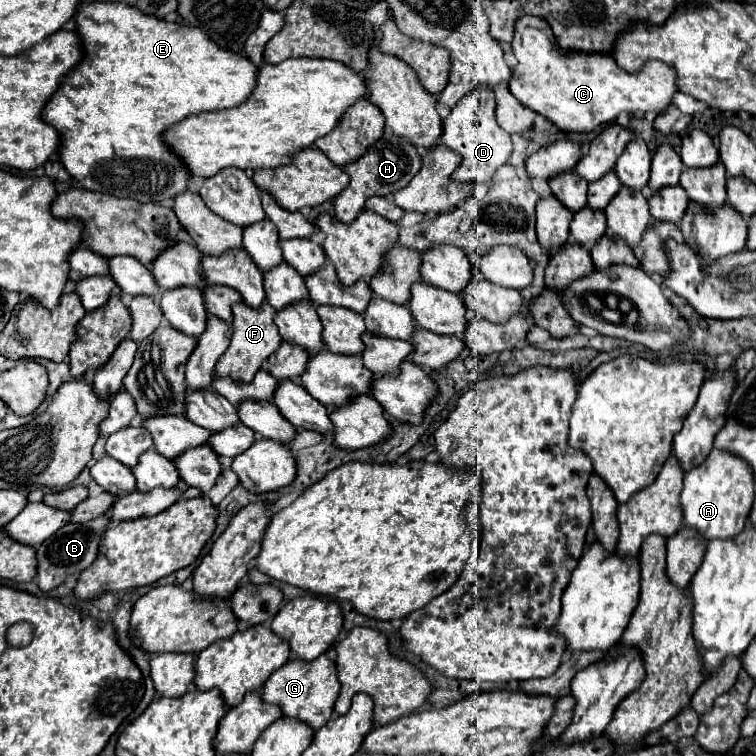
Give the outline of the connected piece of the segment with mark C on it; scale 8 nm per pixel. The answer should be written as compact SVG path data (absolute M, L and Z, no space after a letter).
M521 17L515 25L511 45L519 63L509 81L509 91L525 107L543 115L565 133L591 133L603 123L617 121L623 111L629 115L661 115L667 111L673 95L679 91L675 69L663 61L649 61L639 73L627 73L611 55L561 51L551 27L541 17Z

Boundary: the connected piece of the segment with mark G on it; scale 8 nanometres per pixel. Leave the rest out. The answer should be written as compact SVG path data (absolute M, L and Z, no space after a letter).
M327 655L317 657L315 661L299 661L291 659L287 665L277 669L261 689L261 699L269 705L277 705L283 713L283 717L289 719L299 719L307 725L311 725L313 731L319 731L333 713L333 703L339 695L339 681L337 681L337 671L335 663L329 661Z

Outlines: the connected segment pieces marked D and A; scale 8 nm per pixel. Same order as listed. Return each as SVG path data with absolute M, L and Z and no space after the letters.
M479 87L459 99L451 109L449 117L443 121L443 143L457 151L463 161L457 171L451 175L451 181L457 183L491 183L495 171L509 161L511 155L511 137L495 121L495 95L489 87Z
M713 449L701 467L685 473L681 491L683 527L695 531L703 545L709 545L713 539L731 539L743 531L753 507L753 499L755 479L749 465L737 455Z

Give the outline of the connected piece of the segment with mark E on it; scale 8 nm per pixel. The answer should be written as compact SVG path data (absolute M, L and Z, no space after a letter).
M95 1L95 3L81 3L81 5L83 7L79 7L79 11L75 15L75 21L77 21L77 33L83 39L87 55L85 55L83 63L79 63L79 67L75 67L67 77L63 77L61 87L51 97L47 107L43 109L43 119L47 119L47 123L51 123L59 131L59 135L61 135L61 149L59 149L61 163L89 191L101 191L101 193L109 193L109 195L115 195L115 197L129 197L129 199L137 199L139 203L163 203L167 199L173 199L179 193L187 191L187 181L191 179L191 171L185 165L185 161L165 143L163 133L169 127L173 127L175 123L187 119L189 115L231 109L231 107L237 107L237 105L245 103L249 99L251 91L255 89L255 83L257 83L257 65L251 63L247 57L243 57L239 53L227 51L223 47L219 49L217 43L211 41L197 27L161 21L161 19L149 17L145 13L139 13L135 7L129 7L125 3L97 3Z

